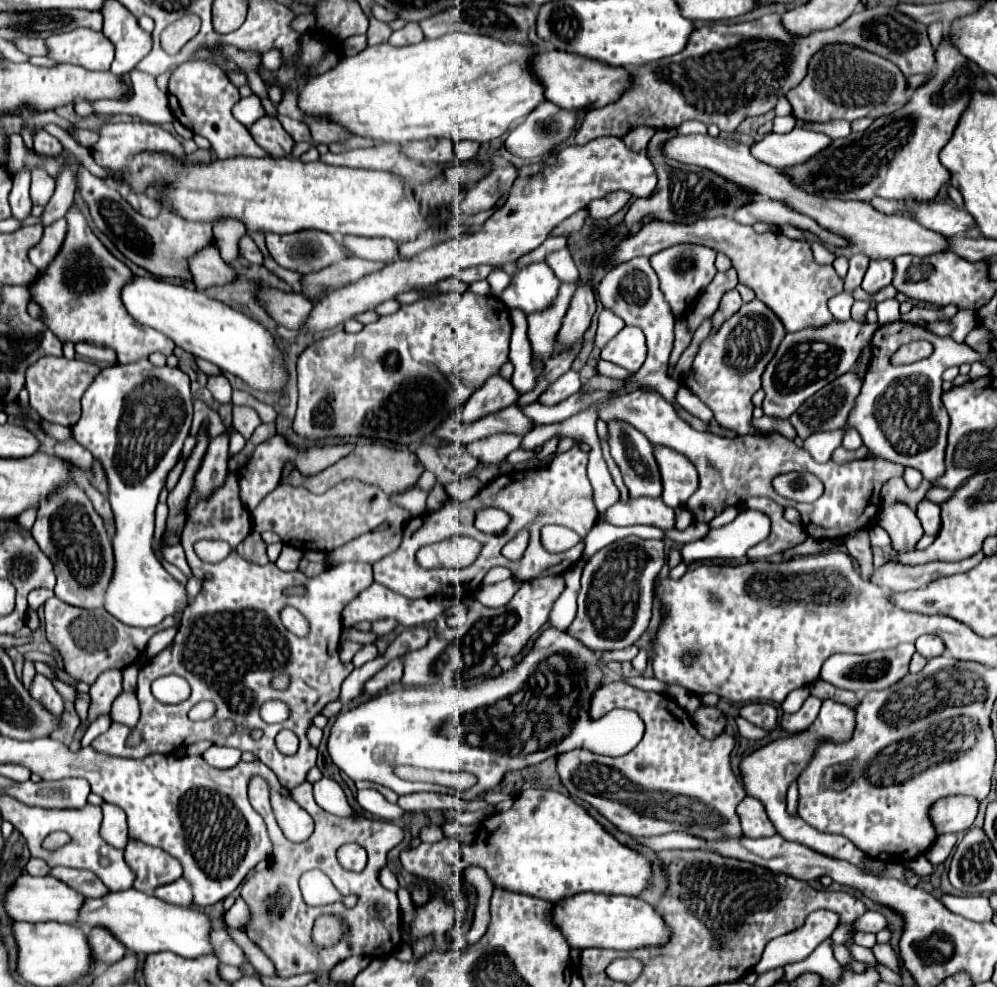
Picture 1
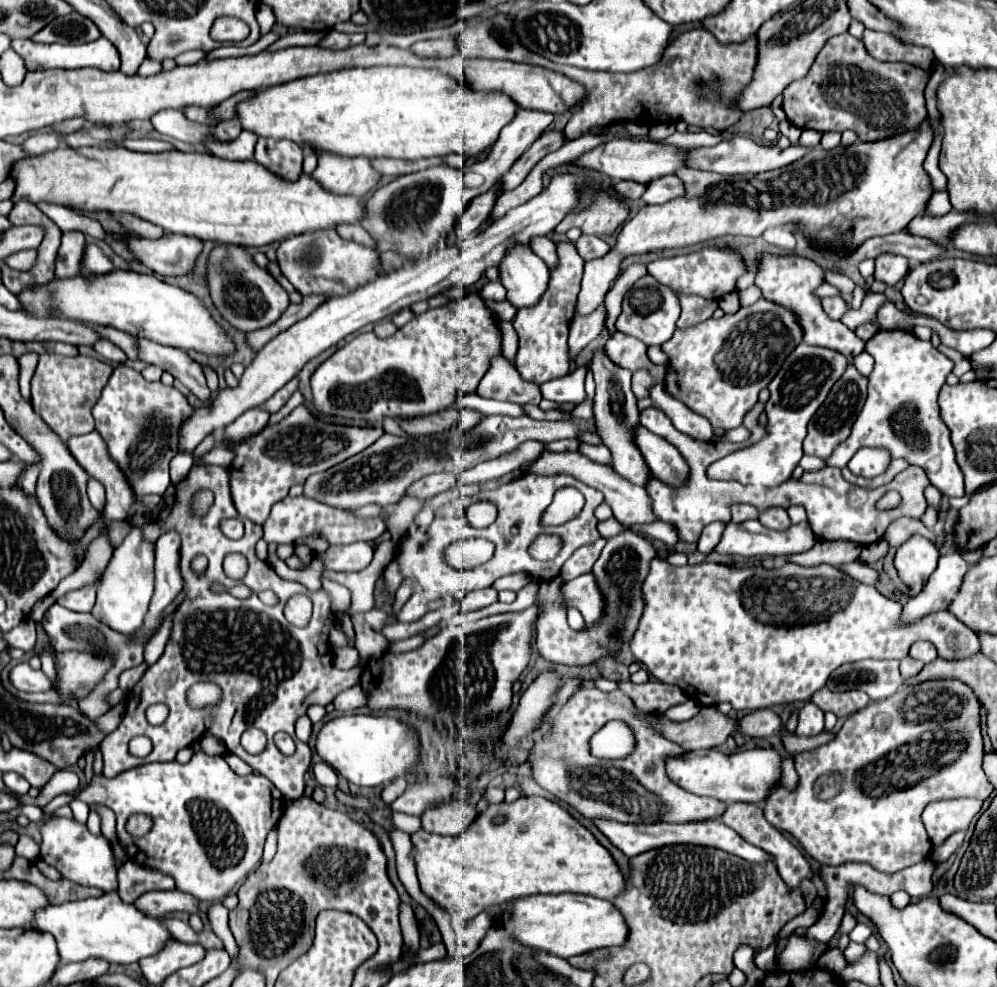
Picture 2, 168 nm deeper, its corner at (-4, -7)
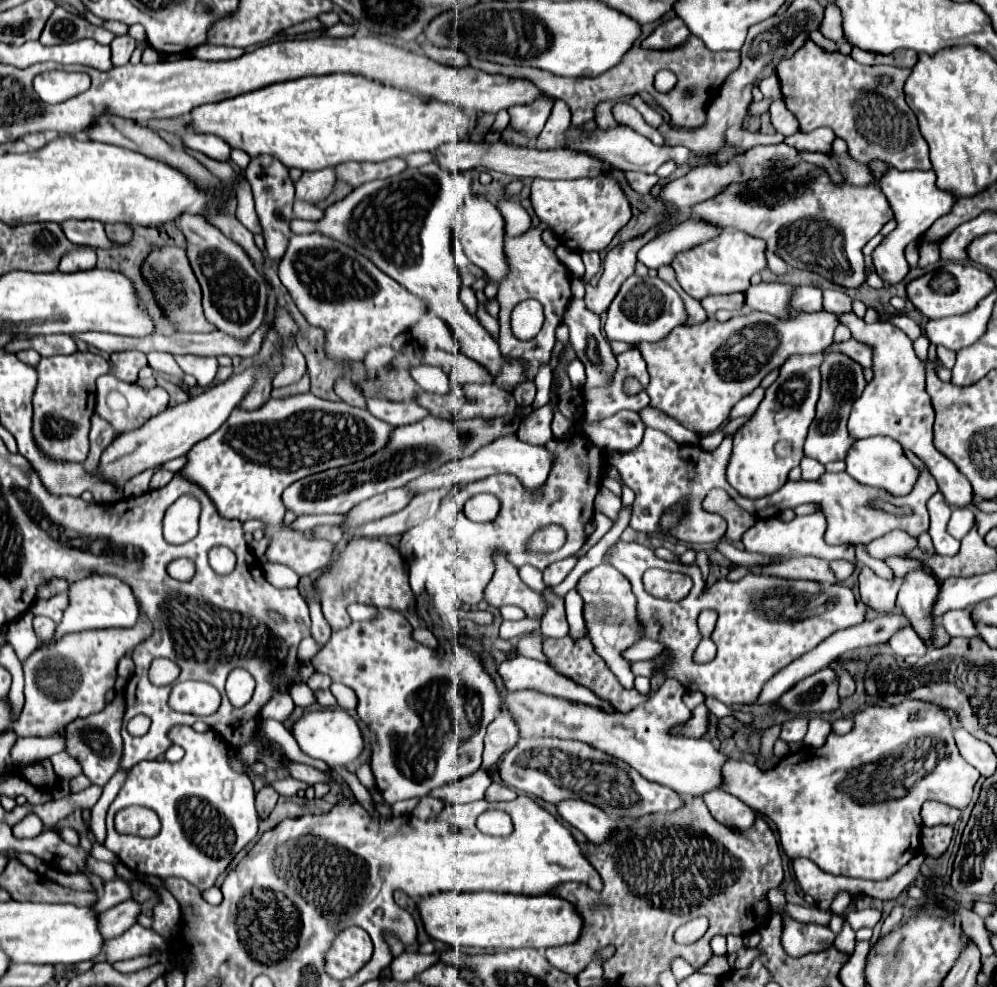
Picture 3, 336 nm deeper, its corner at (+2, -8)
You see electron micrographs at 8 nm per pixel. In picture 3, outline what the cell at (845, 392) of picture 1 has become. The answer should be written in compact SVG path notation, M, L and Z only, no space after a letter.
M826 354L824 362L820 366L820 372L822 372L822 392L820 392L820 400L818 400L816 418L806 436L804 454L822 464L828 464L834 460L844 460L846 452L854 444L854 440L848 436L846 422L848 422L850 410L852 410L856 398L860 398L860 394L866 386L866 378L862 374L862 366L844 354Z

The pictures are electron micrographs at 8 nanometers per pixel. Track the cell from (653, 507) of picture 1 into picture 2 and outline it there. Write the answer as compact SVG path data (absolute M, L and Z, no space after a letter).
M544 451L538 459L534 459L528 467L528 473L534 473L534 475L556 475L556 473L566 473L566 475L572 475L576 477L578 481L594 487L594 489L600 489L604 493L604 499L606 503L612 507L614 511L614 517L630 527L632 523L650 523L654 521L654 517L650 517L650 497L646 497L646 491L640 487L640 485L634 485L622 477L618 477L618 473L614 473L612 467L606 467L606 465L600 465L600 463L594 463L590 461L586 455L582 453L570 453L570 451L564 451L564 453L552 453L552 451Z

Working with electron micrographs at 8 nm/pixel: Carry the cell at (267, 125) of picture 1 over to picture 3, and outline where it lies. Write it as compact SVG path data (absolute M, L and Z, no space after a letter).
M264 154L264 156L252 158L244 172L246 172L246 178L252 186L254 202L256 202L256 214L258 214L260 224L264 228L266 254L270 258L282 258L282 254L286 252L288 240L290 240L288 222L292 220L292 204L294 204L294 182L288 174L288 168L284 168L278 158Z

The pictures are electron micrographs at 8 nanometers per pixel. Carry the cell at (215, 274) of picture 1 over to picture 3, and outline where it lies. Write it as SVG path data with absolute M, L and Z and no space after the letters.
M68 220L60 226L62 226L66 238L72 244L92 246L92 248L118 248L120 246L116 242L110 242L102 222L96 222L96 220Z

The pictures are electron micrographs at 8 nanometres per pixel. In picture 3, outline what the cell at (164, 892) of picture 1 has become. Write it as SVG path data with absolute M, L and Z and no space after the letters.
M126 900L100 914L100 932L104 932L104 936L108 936L108 938L120 936L136 924L140 914L142 914L140 902Z

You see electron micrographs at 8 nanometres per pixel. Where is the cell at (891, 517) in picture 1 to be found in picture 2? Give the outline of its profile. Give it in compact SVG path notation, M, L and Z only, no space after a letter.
M912 537L898 551L894 565L898 569L900 583L918 595L938 565L938 549L924 537Z

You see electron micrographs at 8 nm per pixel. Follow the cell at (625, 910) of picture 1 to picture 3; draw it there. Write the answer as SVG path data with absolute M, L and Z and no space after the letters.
M440 892L424 898L420 904L420 916L426 932L434 940L462 946L480 948L538 948L546 950L552 946L572 944L580 938L582 916L576 906L560 896L524 896L524 894L500 894L500 892Z

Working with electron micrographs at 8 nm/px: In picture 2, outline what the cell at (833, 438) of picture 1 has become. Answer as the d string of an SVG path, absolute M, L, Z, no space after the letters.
M878 331L876 335L872 335L866 341L866 351L874 357L876 365L874 371L870 373L870 383L868 383L868 399L864 409L860 411L860 415L854 421L852 433L850 437L838 445L838 449L830 455L830 459L826 459L828 465L832 467L846 467L846 463L850 461L850 457L862 449L862 447L886 447L890 449L892 457L904 457L908 459L910 465L918 465L922 469L926 469L930 483L948 497L962 497L964 495L964 475L954 459L954 447L950 443L950 431L946 429L944 421L938 417L938 391L940 387L946 383L946 375L952 371L952 361L942 355L936 347L932 347L930 341L922 341L912 333L906 331Z

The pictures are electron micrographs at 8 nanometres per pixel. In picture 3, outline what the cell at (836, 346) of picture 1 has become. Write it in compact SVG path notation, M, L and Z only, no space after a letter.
M800 354L788 358L788 362L780 368L776 382L766 390L766 396L752 414L750 422L740 430L740 436L734 436L726 478L728 484L742 496L760 498L772 494L776 488L784 486L788 472L800 464L804 456L804 438L816 414L816 402L820 396L822 362L822 354Z

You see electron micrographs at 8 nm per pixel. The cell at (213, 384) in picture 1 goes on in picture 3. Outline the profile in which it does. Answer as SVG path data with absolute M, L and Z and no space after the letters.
M176 356L178 366L186 372L192 374L198 380L200 388L206 388L212 384L216 370L218 370L218 360L216 358L198 358L198 356Z

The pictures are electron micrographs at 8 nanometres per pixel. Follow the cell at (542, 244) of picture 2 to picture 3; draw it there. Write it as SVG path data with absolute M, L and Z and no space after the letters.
M500 200L498 208L506 220L506 236L518 238L530 228L530 216L516 200Z

